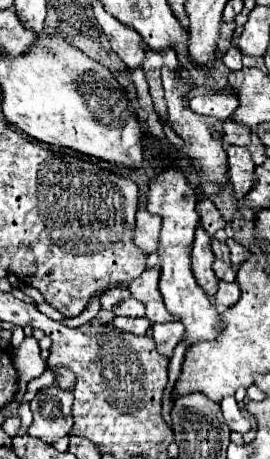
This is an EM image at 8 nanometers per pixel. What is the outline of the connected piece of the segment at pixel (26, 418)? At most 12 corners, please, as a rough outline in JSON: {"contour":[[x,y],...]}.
{"contour":[[29,403],[19,404],[21,426],[17,435],[27,434],[33,421]]}

